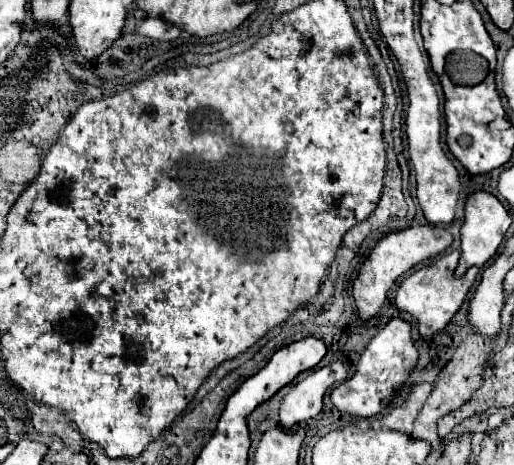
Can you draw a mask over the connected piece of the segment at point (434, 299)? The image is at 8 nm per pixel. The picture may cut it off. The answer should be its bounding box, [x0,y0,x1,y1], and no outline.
[395,250,479,336]

